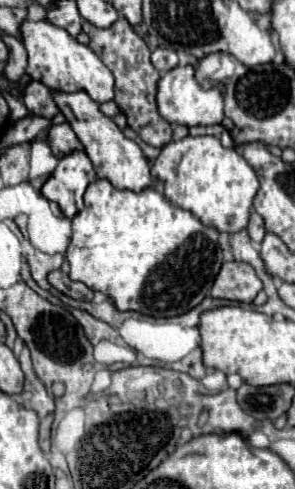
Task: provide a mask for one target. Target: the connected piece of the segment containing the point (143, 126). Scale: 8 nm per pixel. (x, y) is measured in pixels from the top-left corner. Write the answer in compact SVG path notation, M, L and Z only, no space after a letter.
M120 17L110 29L98 29L88 21L84 21L82 31L90 35L90 49L114 73L116 79L114 101L120 107L120 111L126 115L128 127L132 127L140 135L140 139L152 147L164 147L166 143L170 143L170 123L158 115L156 95L154 95L160 73L150 63L150 49L144 43L144 39L134 33L134 29L124 17Z

